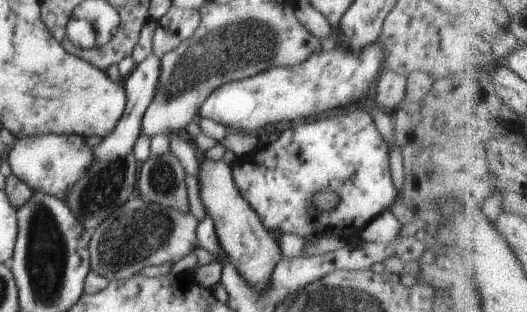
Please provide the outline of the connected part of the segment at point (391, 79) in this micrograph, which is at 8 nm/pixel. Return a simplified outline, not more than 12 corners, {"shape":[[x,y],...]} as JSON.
{"shape":[[386,68],[376,80],[376,102],[393,112],[408,78]]}

